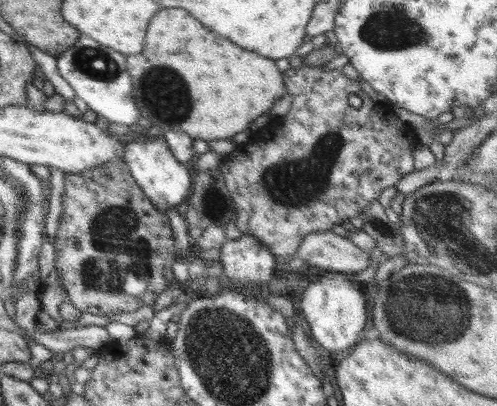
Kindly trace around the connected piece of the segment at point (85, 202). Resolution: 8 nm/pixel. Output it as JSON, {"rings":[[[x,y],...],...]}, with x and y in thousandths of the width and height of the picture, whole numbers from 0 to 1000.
{"rings":[[[245,394],[177,414],[161,429],[133,426],[125,512],[111,589],[111,663],[135,719],[137,744],[149,756],[197,776],[264,771],[306,751],[326,719],[352,700],[346,653],[356,645],[356,628],[338,530],[286,475]]]}

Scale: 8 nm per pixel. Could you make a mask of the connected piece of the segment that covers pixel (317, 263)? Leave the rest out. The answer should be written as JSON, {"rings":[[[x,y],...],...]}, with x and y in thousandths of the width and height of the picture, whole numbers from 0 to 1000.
{"rings":[[[670,569],[614,581],[596,631],[622,655],[704,680],[740,663],[748,645],[744,618],[718,608],[700,584]]]}

